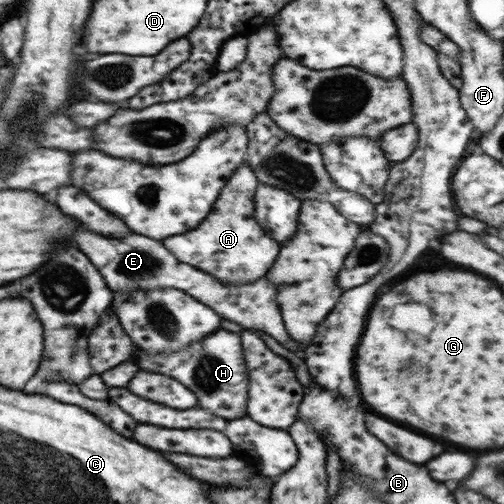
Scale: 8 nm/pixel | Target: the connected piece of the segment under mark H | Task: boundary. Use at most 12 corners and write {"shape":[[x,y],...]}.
{"shape":[[218,328],[193,348],[130,360],[180,380],[198,406],[246,416],[241,334]]}

